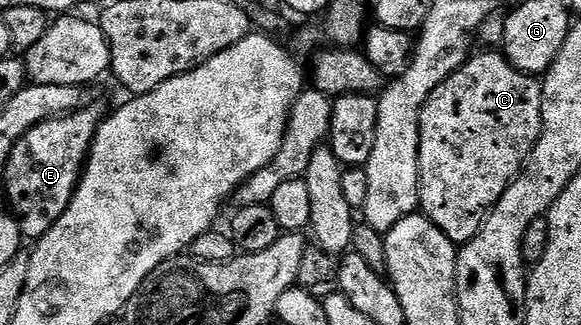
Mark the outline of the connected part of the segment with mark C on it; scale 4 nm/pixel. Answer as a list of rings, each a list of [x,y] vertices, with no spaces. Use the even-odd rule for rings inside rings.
[[[494,51],[471,54],[459,71],[452,72],[430,94],[420,113],[420,211],[456,245],[467,243],[482,228],[482,222],[514,182],[542,132],[542,83],[535,76],[516,69],[505,55]]]

